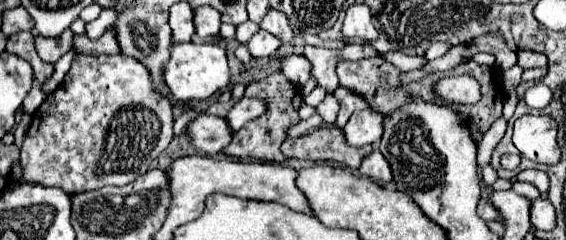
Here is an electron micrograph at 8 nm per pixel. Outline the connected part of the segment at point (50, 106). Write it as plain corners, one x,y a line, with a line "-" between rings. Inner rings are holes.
119,53
119,55
75,55
71,61
71,69
67,71
63,83
43,101
39,111
35,111
35,115
33,115
31,127
29,127
27,137
23,141
23,147
21,147
20,163
23,167
23,175
21,181
17,183
40,183
45,186
59,187
63,191
69,191
69,195
83,193
89,189
99,189
105,185
127,185
151,167
151,163
159,157
159,153
167,149
171,139
173,139
173,113
169,107
169,99
159,95
153,89
151,73
147,71
147,67
143,63
139,63
135,57
127,57
123,53

